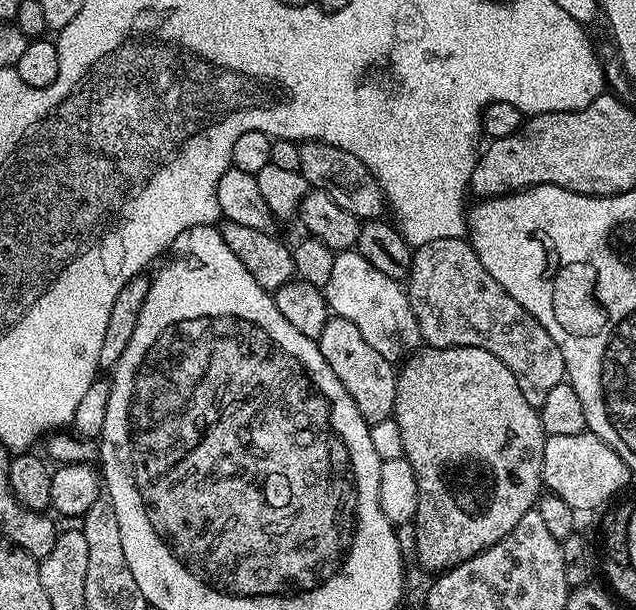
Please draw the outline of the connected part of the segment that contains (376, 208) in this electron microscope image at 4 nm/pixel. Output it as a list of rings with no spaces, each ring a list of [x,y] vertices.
[[[320,140],[300,143],[299,149],[301,172],[311,188],[319,188],[325,194],[329,194],[329,198],[333,198],[333,202],[337,202],[341,210],[349,210],[349,214],[358,216],[360,221],[374,220],[384,215],[385,201],[381,186],[377,178],[373,178],[365,162],[361,162],[361,158],[349,154],[349,150],[341,150]]]

